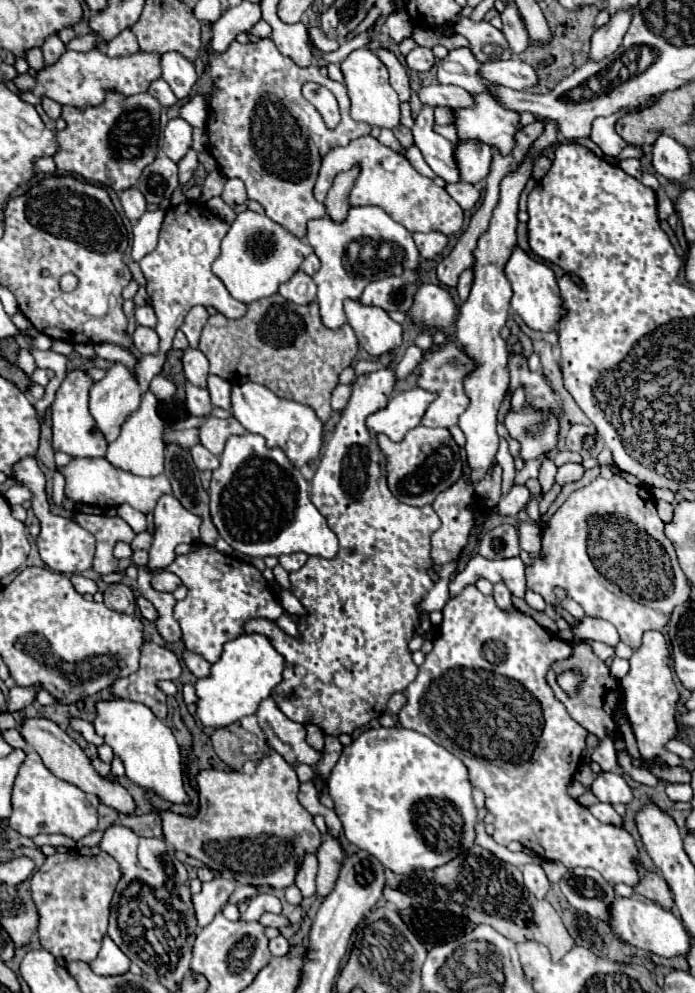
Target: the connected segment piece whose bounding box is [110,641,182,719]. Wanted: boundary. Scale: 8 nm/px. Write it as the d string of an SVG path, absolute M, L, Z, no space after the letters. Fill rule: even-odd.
M144 641L142 645L142 657L140 657L140 669L128 677L122 677L120 681L114 681L112 683L112 693L114 697L118 699L128 699L128 701L136 701L136 703L142 703L146 705L148 709L152 709L152 713L158 717L158 719L166 719L166 693L162 693L162 689L158 687L158 681L162 679L170 679L170 681L176 681L182 673L182 667L180 667L180 661L178 657L166 649L166 647L160 647L152 641Z

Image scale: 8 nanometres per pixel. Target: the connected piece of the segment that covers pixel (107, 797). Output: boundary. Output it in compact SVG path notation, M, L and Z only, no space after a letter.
M26 719L24 725L22 725L22 729L20 729L20 733L22 733L22 737L26 739L26 743L42 757L44 765L46 765L56 777L78 785L78 787L80 787L82 791L86 791L86 793L98 795L100 801L102 801L104 805L112 807L112 809L118 809L118 811L122 811L122 813L132 813L132 811L134 811L134 799L130 797L130 793L128 793L122 785L112 783L112 781L108 781L108 779L102 779L102 777L94 771L90 759L84 755L84 751L80 749L80 745L78 745L74 739L70 739L56 723L52 723L52 721L48 721L48 719Z

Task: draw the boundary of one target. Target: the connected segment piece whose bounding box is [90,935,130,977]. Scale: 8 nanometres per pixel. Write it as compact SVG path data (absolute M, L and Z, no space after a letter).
M106 935L102 941L102 949L98 953L98 957L90 963L90 969L96 975L102 977L112 977L112 975L120 975L120 973L128 973L130 969L130 959L116 947L116 943Z

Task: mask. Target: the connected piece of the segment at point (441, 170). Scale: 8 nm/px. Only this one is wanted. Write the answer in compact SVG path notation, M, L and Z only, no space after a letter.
M422 107L412 127L416 147L422 151L426 163L432 167L432 171L438 177L442 177L446 183L458 183L460 171L454 159L454 145L442 135L434 133L432 125L434 125L434 109Z

